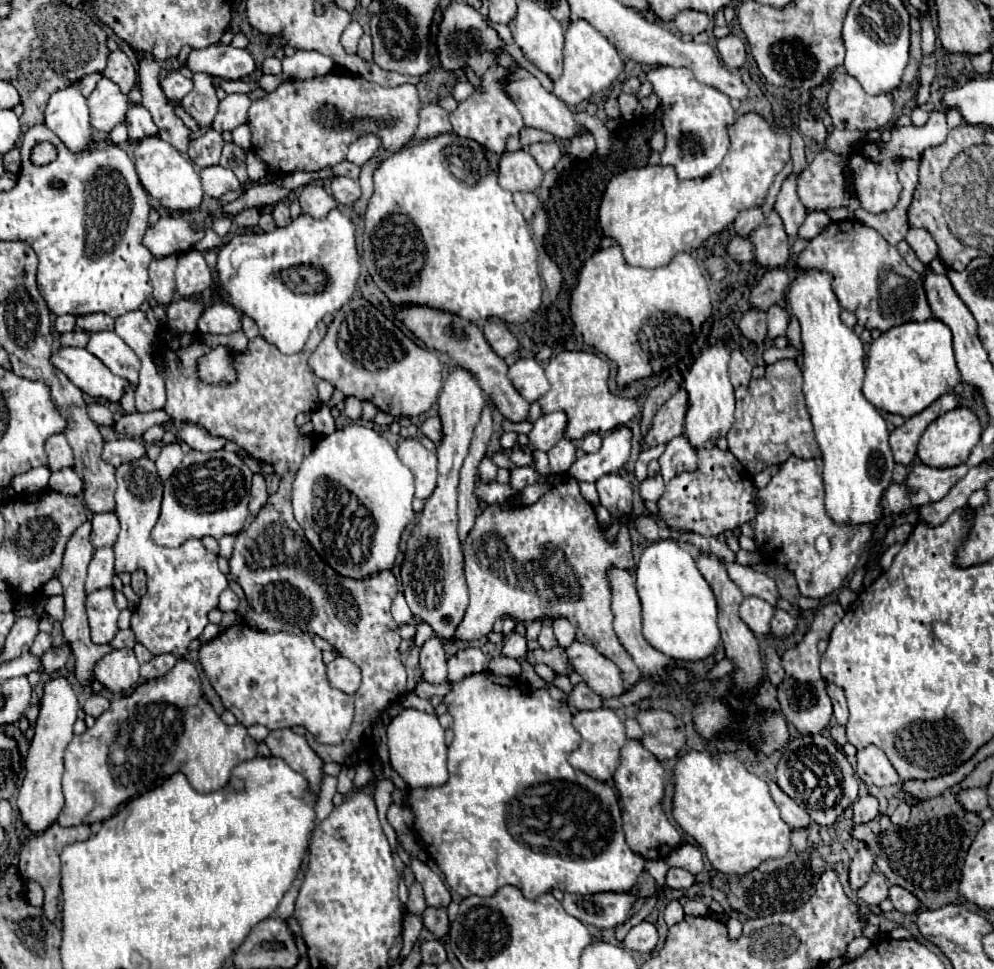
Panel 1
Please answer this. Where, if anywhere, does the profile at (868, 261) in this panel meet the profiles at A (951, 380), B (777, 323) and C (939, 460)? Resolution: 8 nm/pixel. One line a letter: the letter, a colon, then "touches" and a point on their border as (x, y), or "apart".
A: touches (907, 321)
B: apart
C: apart

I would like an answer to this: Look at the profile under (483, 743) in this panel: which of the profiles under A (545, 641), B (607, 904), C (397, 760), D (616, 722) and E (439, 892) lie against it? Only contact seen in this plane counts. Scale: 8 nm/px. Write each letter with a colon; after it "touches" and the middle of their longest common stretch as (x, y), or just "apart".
A: apart
B: touches (598, 893)
C: touches (447, 771)
D: touches (575, 749)
E: touches (444, 880)

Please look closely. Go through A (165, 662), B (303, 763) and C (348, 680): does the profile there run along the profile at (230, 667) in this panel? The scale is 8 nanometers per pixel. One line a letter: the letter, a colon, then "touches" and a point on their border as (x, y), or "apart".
A: apart
B: touches (281, 728)
C: touches (335, 687)

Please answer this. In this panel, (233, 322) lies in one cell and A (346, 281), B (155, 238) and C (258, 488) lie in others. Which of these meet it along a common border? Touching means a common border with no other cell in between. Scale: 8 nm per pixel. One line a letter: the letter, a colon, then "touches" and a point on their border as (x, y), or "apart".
A: touches (234, 307)
B: apart
C: apart

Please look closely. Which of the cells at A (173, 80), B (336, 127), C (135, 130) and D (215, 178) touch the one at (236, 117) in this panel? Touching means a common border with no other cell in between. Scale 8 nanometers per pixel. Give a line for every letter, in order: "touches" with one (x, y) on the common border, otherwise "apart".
A: apart
B: touches (248, 113)
C: apart
D: apart

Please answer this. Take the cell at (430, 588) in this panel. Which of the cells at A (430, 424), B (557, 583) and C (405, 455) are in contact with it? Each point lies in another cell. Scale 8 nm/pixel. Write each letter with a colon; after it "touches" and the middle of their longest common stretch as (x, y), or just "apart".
A: touches (440, 430)
B: touches (467, 587)
C: touches (436, 475)

